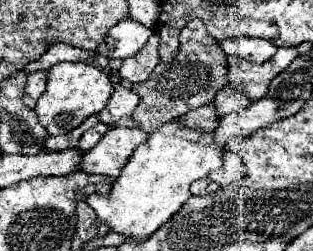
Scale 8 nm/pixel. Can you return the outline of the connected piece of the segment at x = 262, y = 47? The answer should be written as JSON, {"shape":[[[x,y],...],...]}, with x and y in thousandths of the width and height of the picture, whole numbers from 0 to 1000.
{"shape":[[[719,151],[719,159],[700,159],[693,175],[719,215],[764,223],[815,255],[853,247],[853,231],[866,231],[866,215],[879,215],[885,199],[866,167],[834,151]]]}

